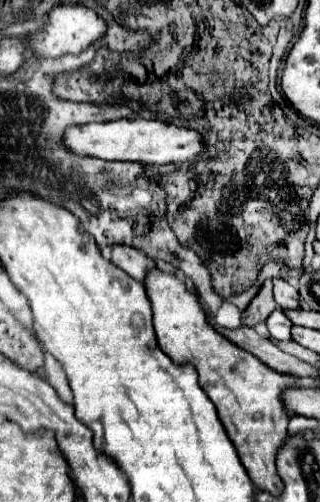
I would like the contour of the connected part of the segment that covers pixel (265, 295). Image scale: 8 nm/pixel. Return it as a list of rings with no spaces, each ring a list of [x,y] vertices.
[[[265,280],[261,284],[257,296],[251,300],[249,308],[243,310],[241,324],[243,326],[255,326],[259,322],[265,322],[275,308],[277,308],[277,304],[273,300],[273,284],[271,284],[271,280]]]

